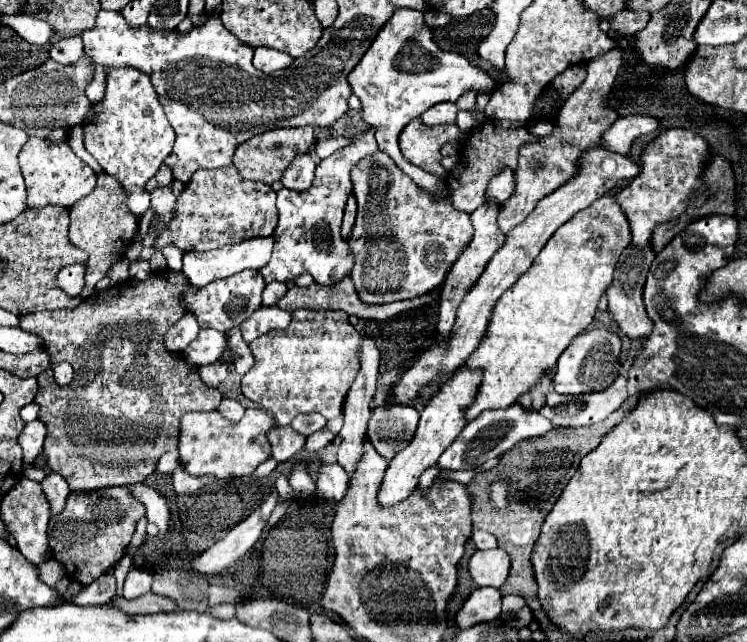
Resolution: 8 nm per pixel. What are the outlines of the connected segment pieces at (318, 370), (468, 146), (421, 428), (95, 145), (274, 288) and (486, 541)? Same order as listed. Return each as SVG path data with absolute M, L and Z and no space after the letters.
M294 311L288 329L268 331L266 335L250 343L254 367L242 377L242 393L250 401L268 409L276 417L276 423L280 427L288 425L290 419L294 419L296 415L310 411L316 411L326 419L334 419L342 415L344 397L359 370L360 343L362 335L348 323L348 315L344 311Z
M488 117L486 121L482 121L478 127L470 129L466 133L464 139L464 147L458 151L458 161L454 165L452 171L448 171L446 175L446 187L448 187L448 195L452 205L458 211L464 213L472 213L476 211L480 205L486 203L486 189L488 183L494 175L498 175L502 169L512 169L516 171L518 165L518 149L526 143L534 143L538 137L532 135L526 125L530 121L526 121L524 125L514 125L510 121L498 121Z
M460 367L456 371L456 375L452 379L448 379L442 385L442 389L430 399L430 403L420 413L420 423L412 437L412 443L406 449L402 449L388 463L388 469L384 473L384 479L382 479L382 485L378 491L380 507L392 507L392 505L404 501L406 497L410 497L412 491L418 487L418 479L420 479L422 471L432 467L438 461L438 457L442 455L442 451L456 439L456 435L460 435L460 431L466 425L464 407L468 407L468 403L472 403L476 385L480 385L480 375L476 375L476 371L468 371L468 367Z
M108 67L106 71L106 95L100 103L94 103L82 121L84 147L100 163L100 167L118 179L130 193L128 207L138 217L150 207L150 193L144 185L156 175L166 155L174 145L174 129L168 123L158 95L150 83L150 77L132 67Z
M278 281L268 283L266 289L264 289L264 303L262 305L266 305L266 307L278 305L278 301L284 297L286 291L288 291L288 287L284 283L278 283Z
M480 529L472 531L472 541L474 541L476 549L492 549L492 547L496 547L496 539L492 535L480 531Z

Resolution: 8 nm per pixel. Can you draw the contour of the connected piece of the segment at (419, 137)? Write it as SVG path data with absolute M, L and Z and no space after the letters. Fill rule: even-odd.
M420 117L412 119L400 133L400 151L416 167L422 167L438 177L444 177L446 171L440 167L440 147L444 143L456 143L460 129L452 125L424 125Z

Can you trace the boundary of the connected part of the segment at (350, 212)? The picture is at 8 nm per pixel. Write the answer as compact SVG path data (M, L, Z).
M350 195L348 203L346 203L346 211L344 211L344 223L342 223L342 237L350 235L350 229L354 225L356 219L356 199Z

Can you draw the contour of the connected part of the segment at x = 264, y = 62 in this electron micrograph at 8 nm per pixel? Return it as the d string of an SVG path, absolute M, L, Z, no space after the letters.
M254 49L254 67L264 71L264 73L274 73L274 71L282 71L286 67L290 67L294 63L294 57L290 57L288 53L280 53L276 49Z

